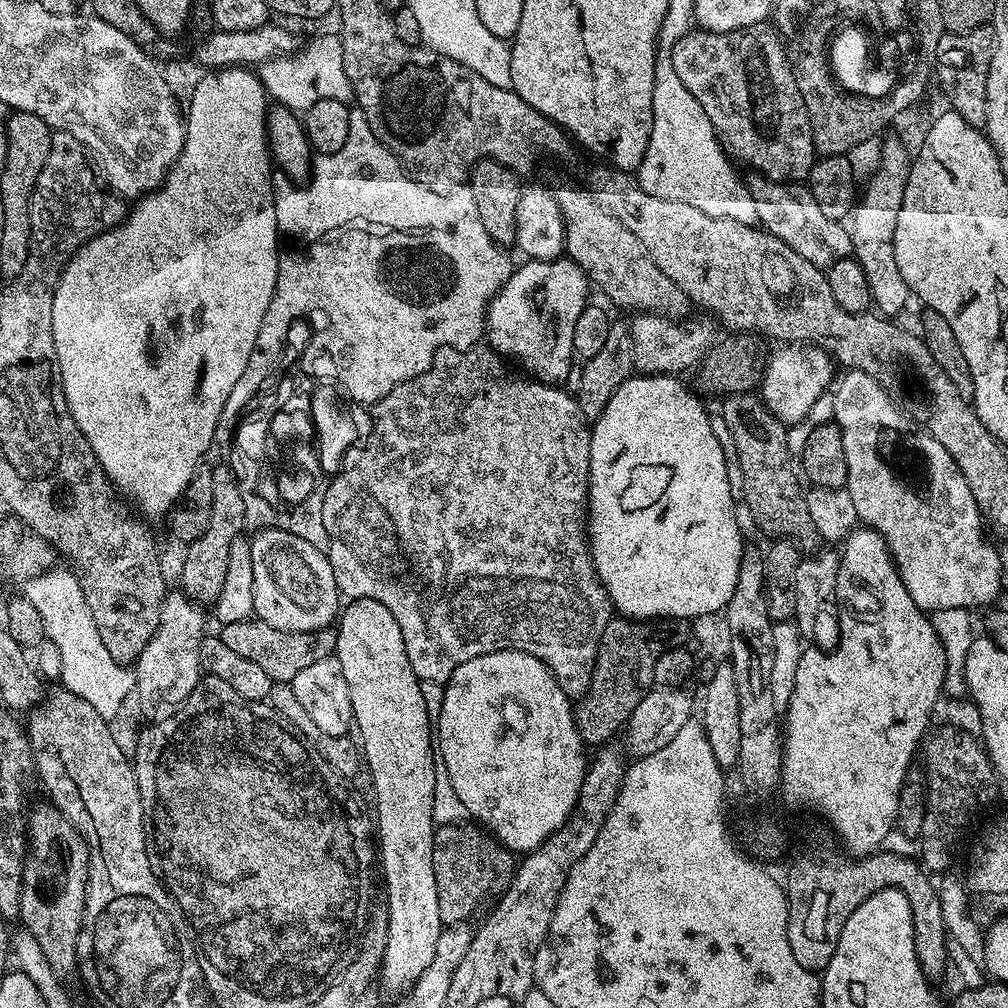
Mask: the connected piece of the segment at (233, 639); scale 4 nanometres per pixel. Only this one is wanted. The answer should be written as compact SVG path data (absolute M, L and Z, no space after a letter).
M249 618L242 622L230 622L218 632L226 647L235 650L242 658L255 662L274 682L291 682L294 674L306 670L306 666L333 655L336 650L336 628L329 626L313 632L283 632L266 622Z

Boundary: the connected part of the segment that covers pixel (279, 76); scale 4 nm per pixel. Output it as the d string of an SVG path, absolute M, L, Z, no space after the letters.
M326 34L310 41L304 48L287 57L270 59L257 67L256 73L266 93L271 99L290 98L284 106L298 114L302 114L314 103L323 98L334 98L335 101L349 103L353 99L352 83L342 66L342 46L339 35Z

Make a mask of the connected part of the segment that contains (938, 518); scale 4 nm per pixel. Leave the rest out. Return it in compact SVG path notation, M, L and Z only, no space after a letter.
M848 370L843 373L845 376L841 378L840 385L839 380L838 383L835 385L834 391L836 390L836 397L832 400L832 412L834 415L834 423L838 427L840 427L840 433L842 434L842 450L846 450L846 466L848 467L848 483L846 485L848 493L850 494L850 498L854 498L854 510L856 511L856 519L859 521L863 527L866 528L872 528L882 539L886 542L886 546L888 547L888 553L892 556L892 561L896 563L896 569L898 570L898 574L902 578L902 586L906 586L906 590L910 594L910 598L914 598L914 602L920 609L925 612L926 614L931 614L933 612L937 612L938 610L954 610L955 608L967 608L967 609L973 609L974 606L978 604L988 604L987 606L992 606L997 603L996 600L1000 596L1000 579L1004 576L1004 568L1002 565L1000 565L1000 556L998 553L995 552L994 549L991 548L990 545L988 545L988 540L986 537L984 537L984 530L986 531L986 524L985 521L982 519L982 513L981 513L981 505L979 502L976 501L974 498L974 494L970 490L970 486L966 482L966 478L962 474L962 470L958 470L958 466L954 462L954 458L945 448L940 447L939 444L936 443L935 440L931 440L930 442L922 442L922 454L924 455L924 461L922 462L922 466L920 467L920 493L912 492L912 487L910 487L910 482L905 482L904 476L902 474L902 466L900 463L903 462L902 454L900 452L897 452L893 441L897 439L897 437L901 436L904 432L904 424L900 424L900 415L902 415L901 409L896 409L896 404L894 401L891 400L890 397L888 397L889 389L885 387L883 384L879 384L878 381L876 381L873 376L870 374L866 374L865 372L858 372L855 370Z

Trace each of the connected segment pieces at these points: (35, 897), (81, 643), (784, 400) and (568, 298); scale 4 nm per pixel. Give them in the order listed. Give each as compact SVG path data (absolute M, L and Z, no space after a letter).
M45 802L28 812L28 850L30 855L24 865L24 882L20 893L19 921L23 927L42 946L42 954L50 966L58 973L67 974L76 968L79 932L83 926L84 899L88 885L88 843L76 827L65 818L59 809Z
M53 567L28 581L23 585L22 595L34 604L42 616L46 637L50 644L52 640L60 655L59 683L78 694L78 698L90 702L104 720L111 721L112 716L119 714L124 699L133 695L136 673L131 667L110 658L110 650L106 650L98 634L98 626L94 626L94 618L90 618L90 606L86 606L79 580L71 571L62 572L59 568Z
M786 344L769 355L761 380L760 397L771 413L786 426L799 425L833 383L836 364L829 352L815 345Z
M570 258L525 261L488 304L489 347L509 361L517 360L531 379L563 385L574 370L574 326L588 304L588 288L589 279Z

